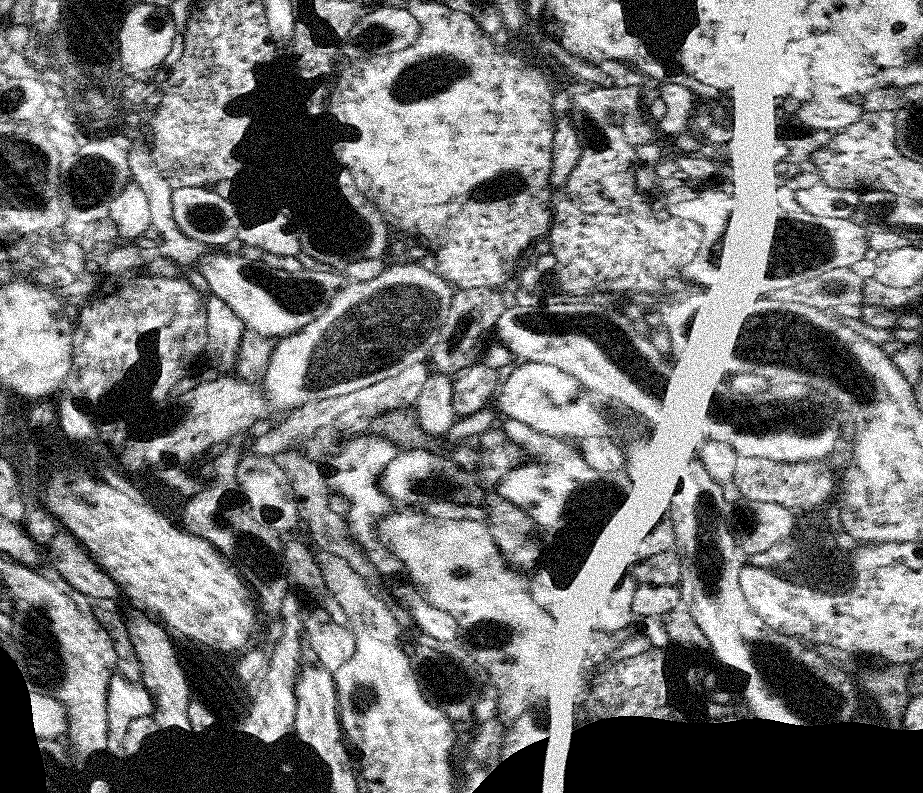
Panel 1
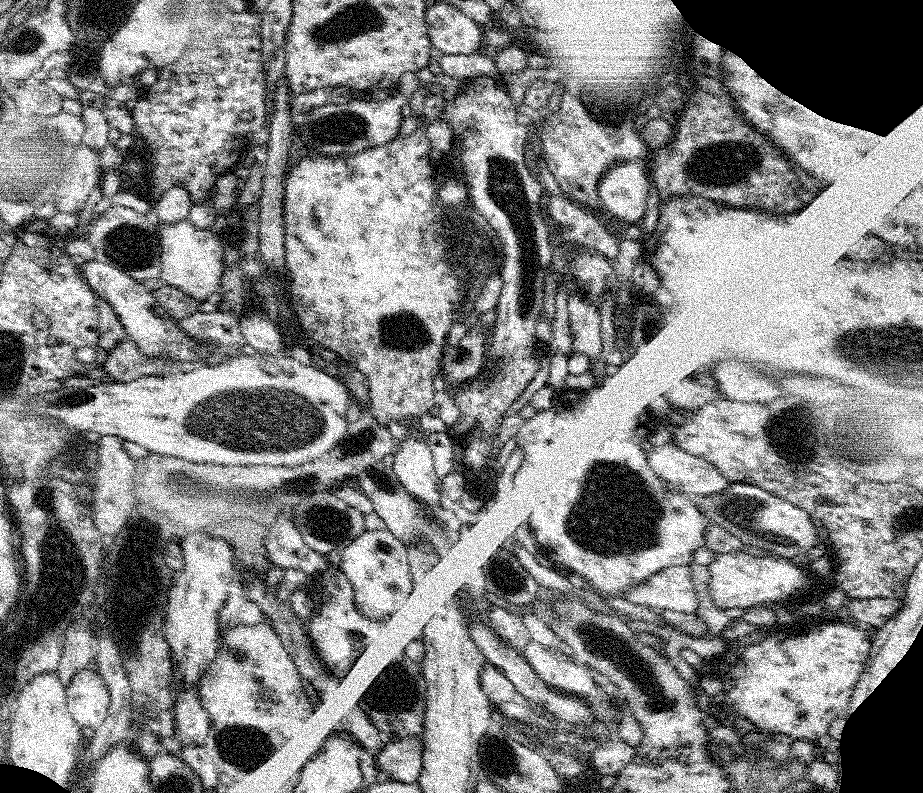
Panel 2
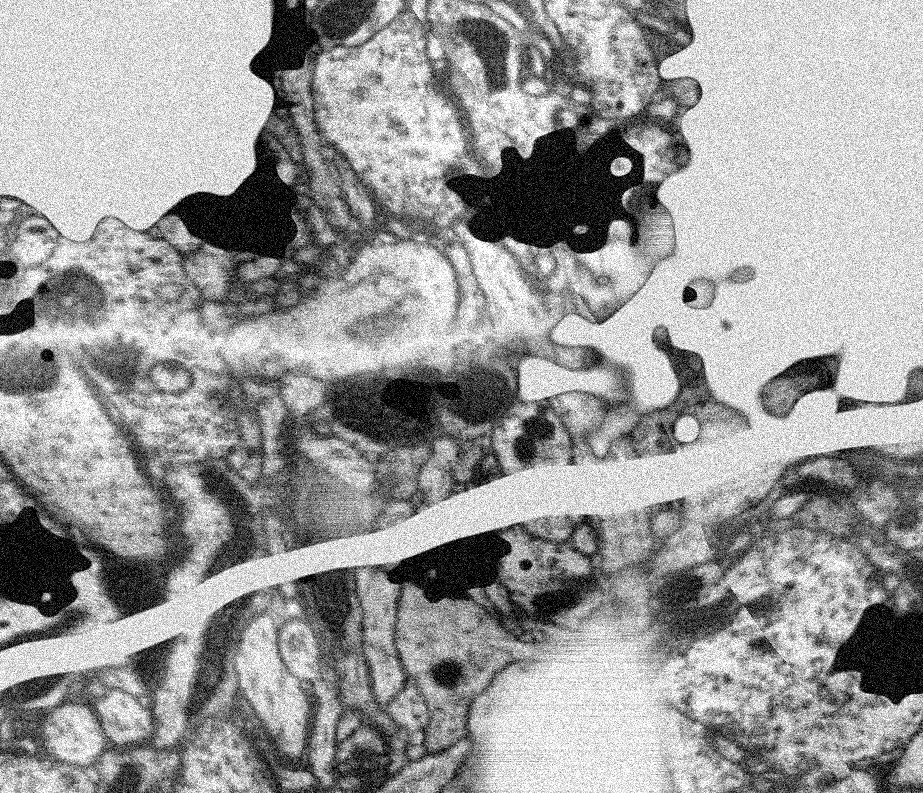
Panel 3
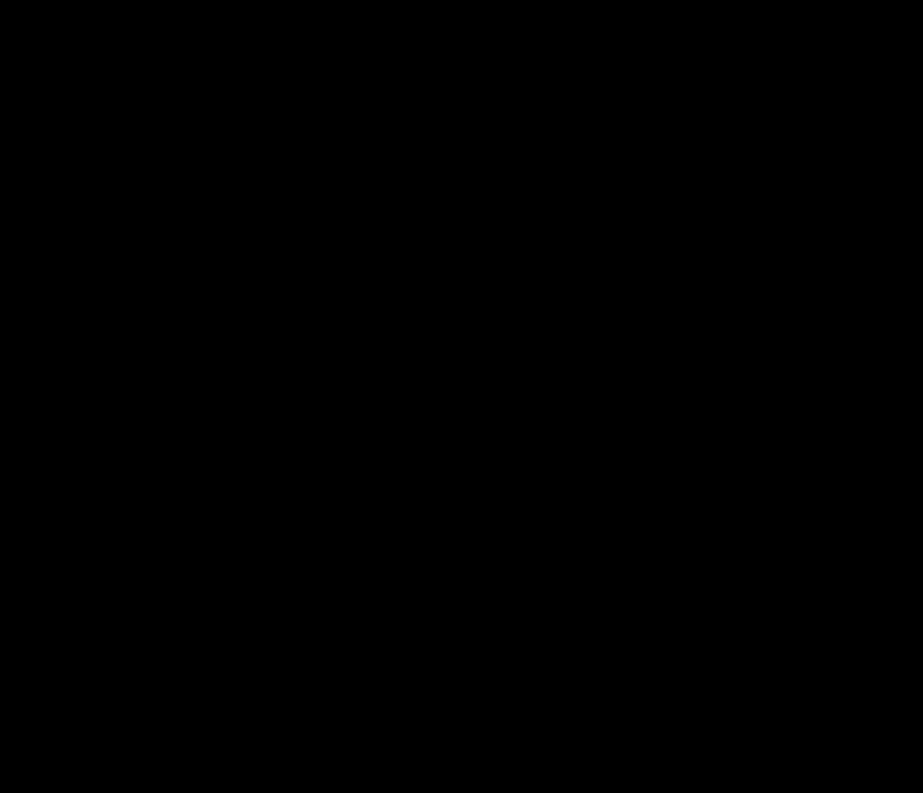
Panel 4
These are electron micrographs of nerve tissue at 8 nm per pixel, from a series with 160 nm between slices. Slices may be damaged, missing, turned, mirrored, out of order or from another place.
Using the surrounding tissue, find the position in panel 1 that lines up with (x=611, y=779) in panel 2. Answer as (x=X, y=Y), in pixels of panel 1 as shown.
(x=852, y=492)

